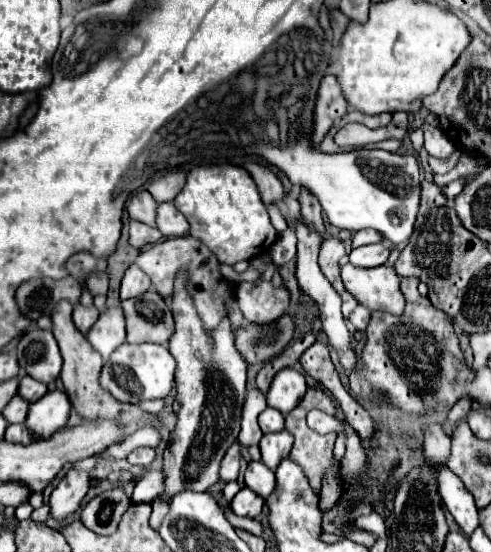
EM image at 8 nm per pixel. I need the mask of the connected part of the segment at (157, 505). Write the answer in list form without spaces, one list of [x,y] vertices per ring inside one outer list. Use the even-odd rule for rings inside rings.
[[[154,499],[152,501],[152,517],[150,517],[150,525],[154,527],[154,529],[158,529],[158,525],[162,523],[162,517],[168,513],[168,501],[164,501],[164,499]]]

